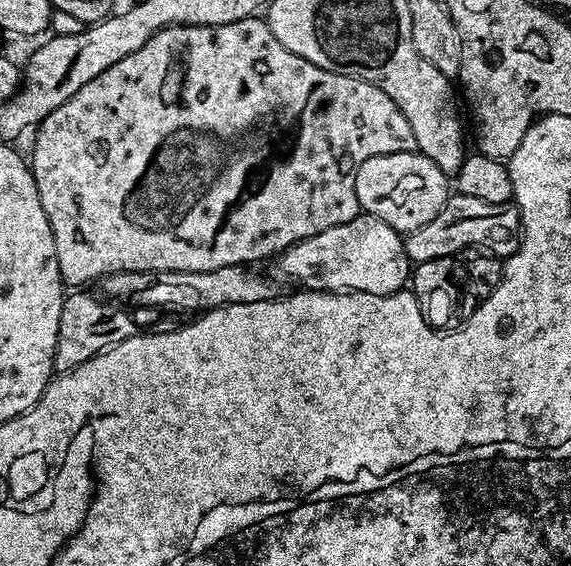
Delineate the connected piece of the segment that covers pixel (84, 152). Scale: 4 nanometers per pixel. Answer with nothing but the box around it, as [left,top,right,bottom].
[30,17,416,289]

